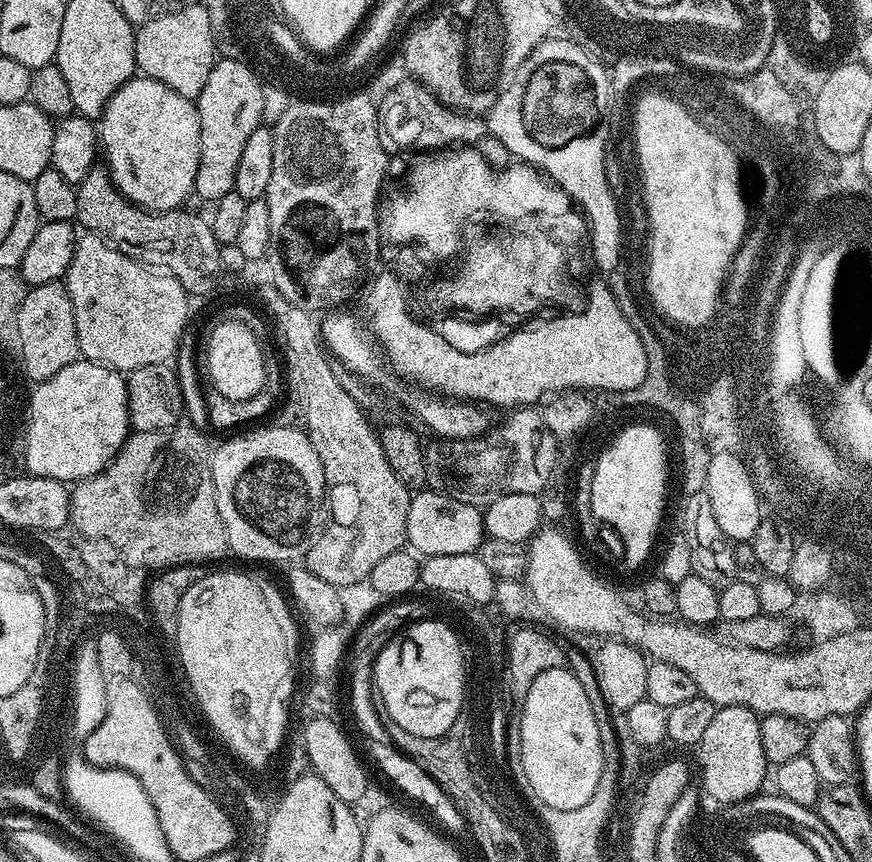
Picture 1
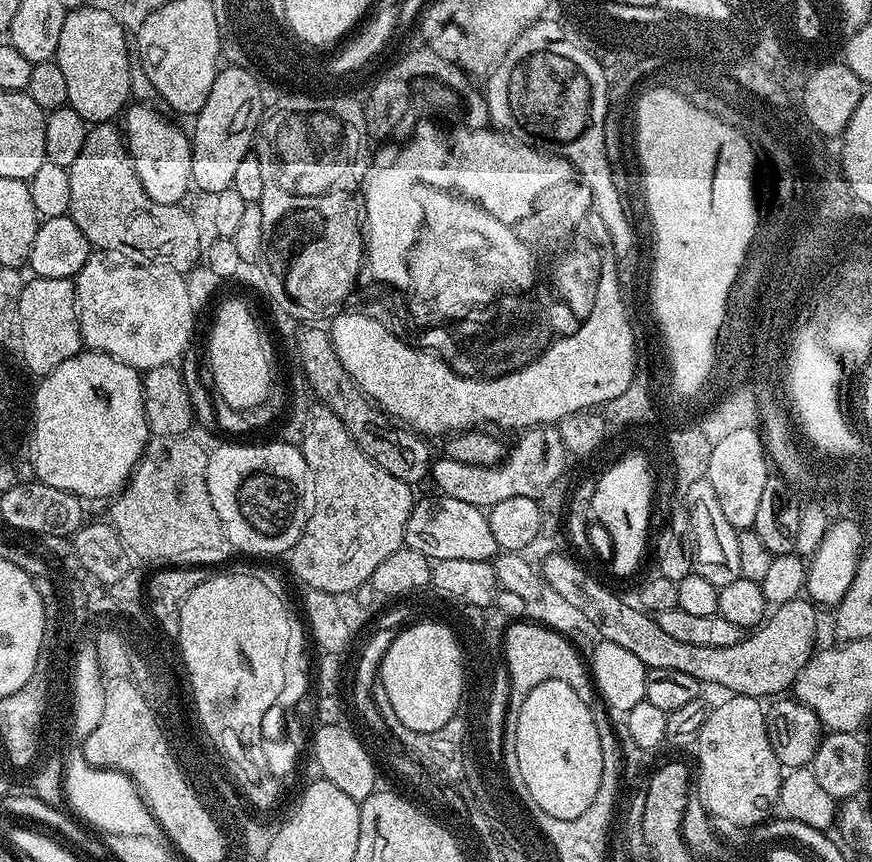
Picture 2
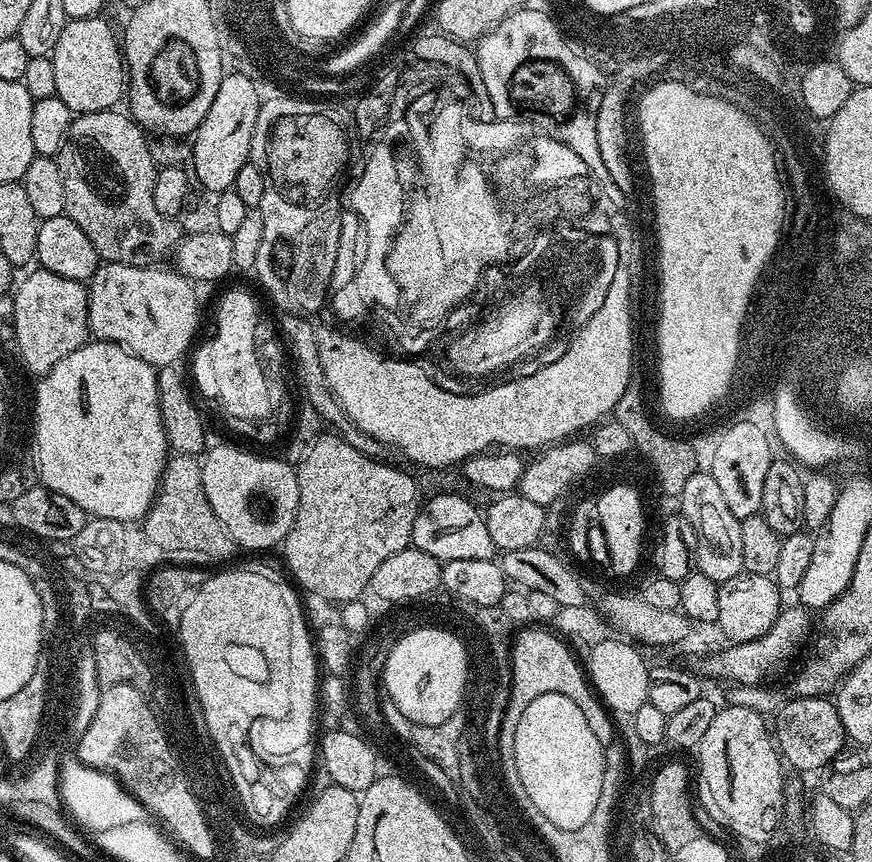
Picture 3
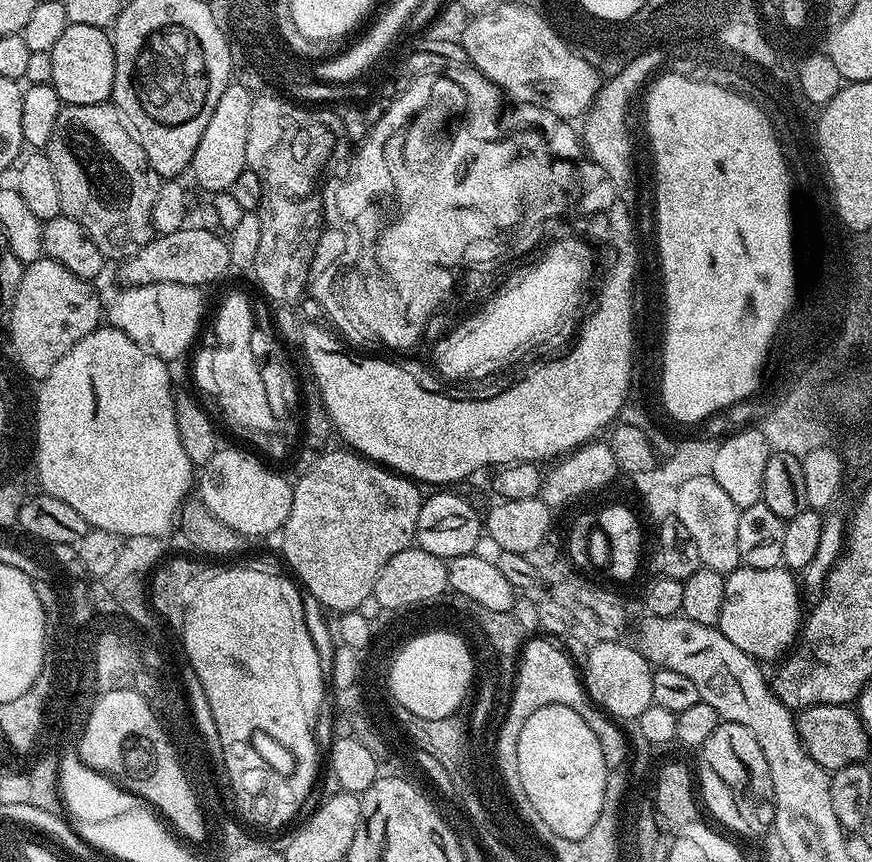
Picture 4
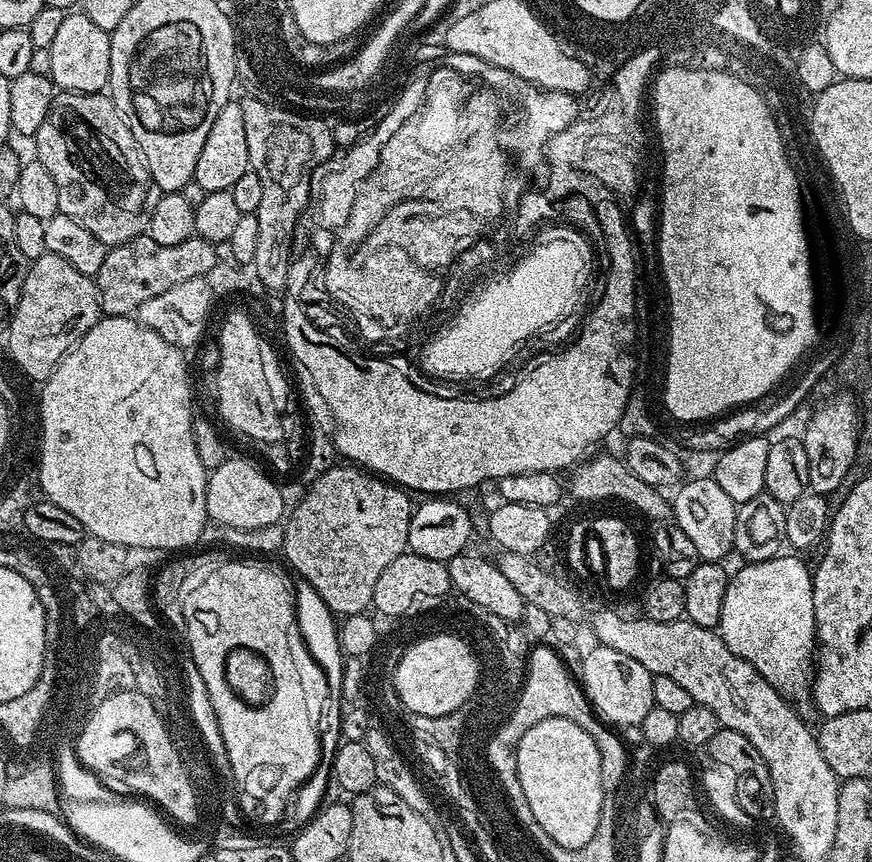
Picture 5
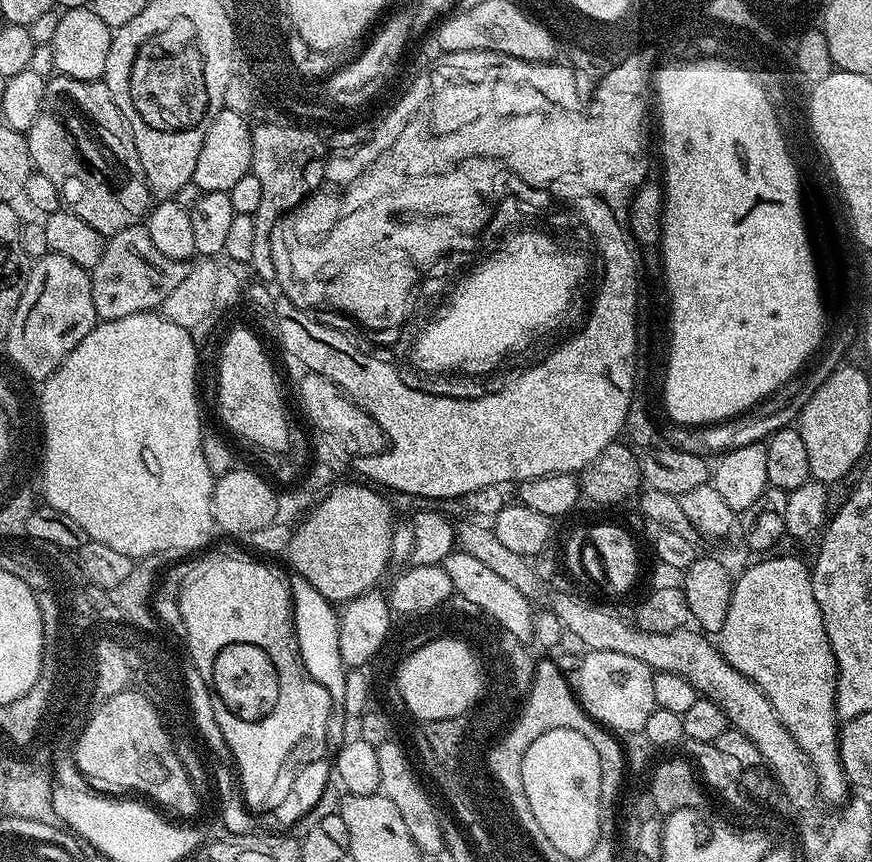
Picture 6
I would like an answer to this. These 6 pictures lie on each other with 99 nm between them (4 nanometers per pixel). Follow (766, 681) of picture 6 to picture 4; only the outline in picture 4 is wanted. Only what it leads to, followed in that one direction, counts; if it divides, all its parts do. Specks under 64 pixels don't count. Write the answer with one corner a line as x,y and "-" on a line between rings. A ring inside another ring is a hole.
741,566
735,572
727,573
724,581
720,632
726,634
738,650
750,654
757,662
779,661
797,643
802,631
800,592
802,588
797,577
783,566
770,570

